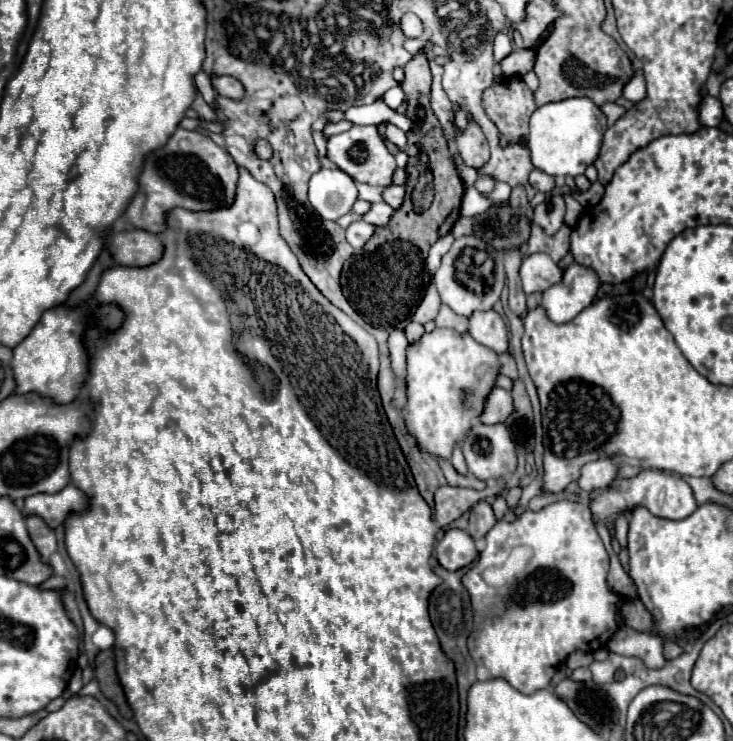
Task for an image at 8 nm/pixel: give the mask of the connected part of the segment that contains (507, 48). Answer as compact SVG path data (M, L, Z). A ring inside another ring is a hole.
M506 32L496 34L493 43L494 62L498 64L498 62L500 62L502 58L506 58L510 52L512 52L512 42L510 42L508 34L506 34Z

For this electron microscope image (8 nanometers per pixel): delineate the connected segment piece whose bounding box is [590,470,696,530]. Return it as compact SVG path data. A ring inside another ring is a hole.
M642 470L636 478L614 480L604 494L600 494L598 498L590 502L592 514L598 520L602 520L608 526L608 530L614 528L614 520L620 510L626 510L626 508L634 510L636 506L646 506L652 514L662 516L662 518L682 520L682 518L688 518L696 510L696 500L692 496L692 488L680 476L660 472L660 470Z

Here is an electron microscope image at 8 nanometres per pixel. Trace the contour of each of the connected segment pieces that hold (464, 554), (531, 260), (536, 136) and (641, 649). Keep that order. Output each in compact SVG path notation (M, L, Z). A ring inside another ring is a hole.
M448 530L436 546L436 556L440 566L446 570L460 570L474 562L478 556L474 540L464 530Z
M532 254L522 260L520 278L524 294L544 292L548 286L560 282L562 268L548 254Z
M568 98L560 102L550 102L538 108L530 120L528 148L532 152L532 164L556 178L578 176L594 164L600 154L600 142L606 130L606 116L590 98Z
M622 626L606 644L606 650L620 656L636 656L646 662L648 668L660 668L666 664L664 638L638 632L630 626Z

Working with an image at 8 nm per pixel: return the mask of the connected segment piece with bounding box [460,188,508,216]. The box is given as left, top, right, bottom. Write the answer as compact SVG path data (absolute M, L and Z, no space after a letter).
M468 188L462 198L460 214L462 216L476 216L476 214L484 214L490 208L500 208L500 206L508 206L508 202L492 202L486 194L480 194L476 188Z

